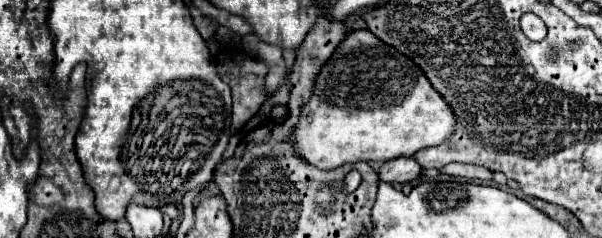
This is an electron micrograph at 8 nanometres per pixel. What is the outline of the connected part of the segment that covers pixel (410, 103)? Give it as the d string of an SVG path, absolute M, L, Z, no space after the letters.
M354 30L350 32L340 44L338 48L334 50L334 54L328 58L328 62L320 68L316 80L314 80L314 88L312 88L312 96L310 100L306 102L306 106L302 106L300 110L300 120L296 122L296 128L294 128L294 152L306 160L308 164L320 168L320 170L334 170L338 166L344 166L344 164L354 164L354 162L370 162L370 160L394 160L394 158L400 158L400 156L414 156L416 150L422 150L422 148L430 148L430 146L438 146L442 140L446 140L450 134L454 132L454 114L450 110L450 106L446 106L446 102L442 102L442 96L430 86L430 82L426 80L424 72L410 60L406 58L404 54L396 52L392 46L386 46L382 40L379 40L370 30Z

